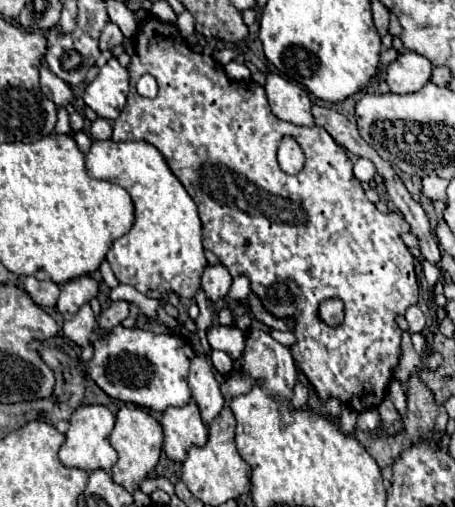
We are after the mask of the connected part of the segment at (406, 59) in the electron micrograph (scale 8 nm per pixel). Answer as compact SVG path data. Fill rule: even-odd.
M402 51L386 69L386 83L392 93L420 91L432 73L432 63L412 51Z

